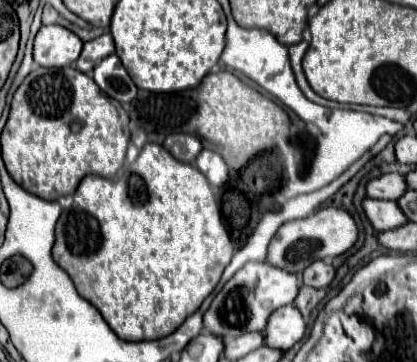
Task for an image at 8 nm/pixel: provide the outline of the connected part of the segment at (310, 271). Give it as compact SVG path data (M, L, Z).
M314 261L310 267L304 271L304 285L310 287L326 287L334 279L336 269L324 261Z

